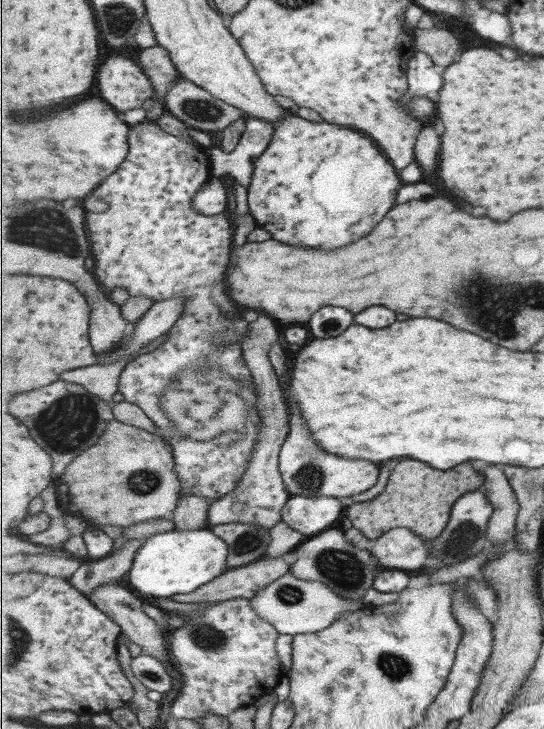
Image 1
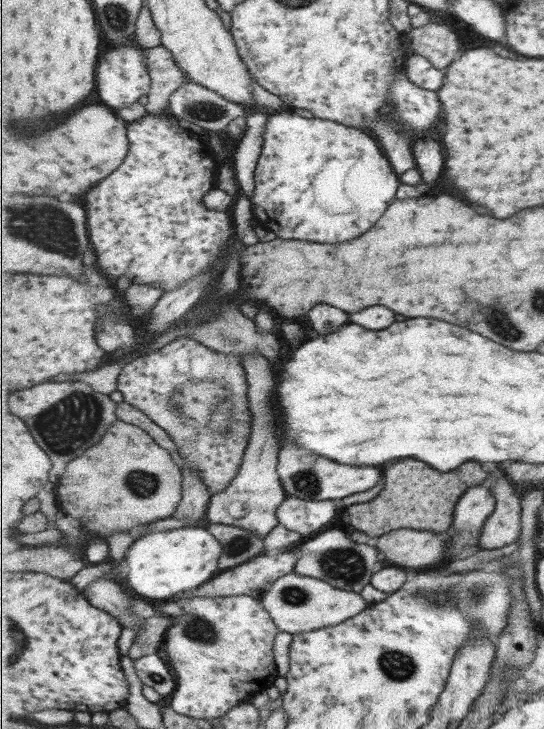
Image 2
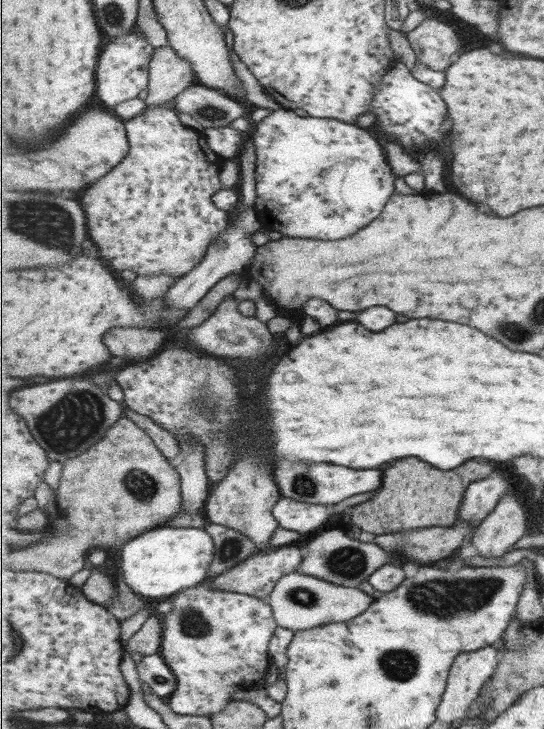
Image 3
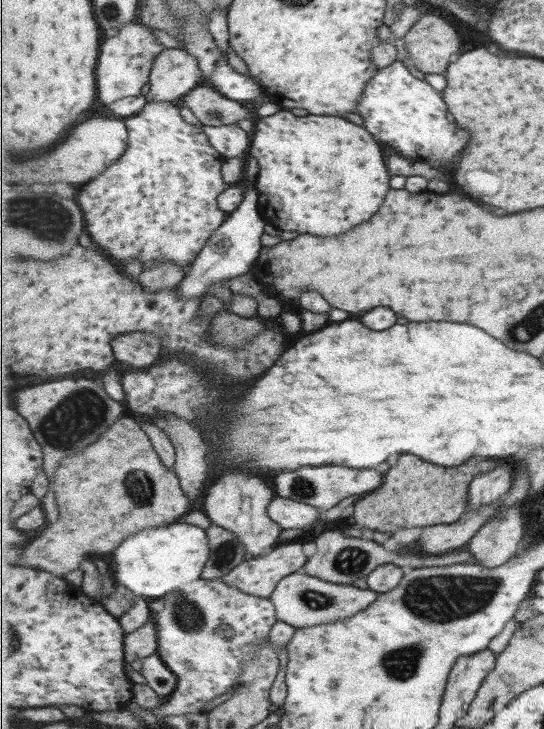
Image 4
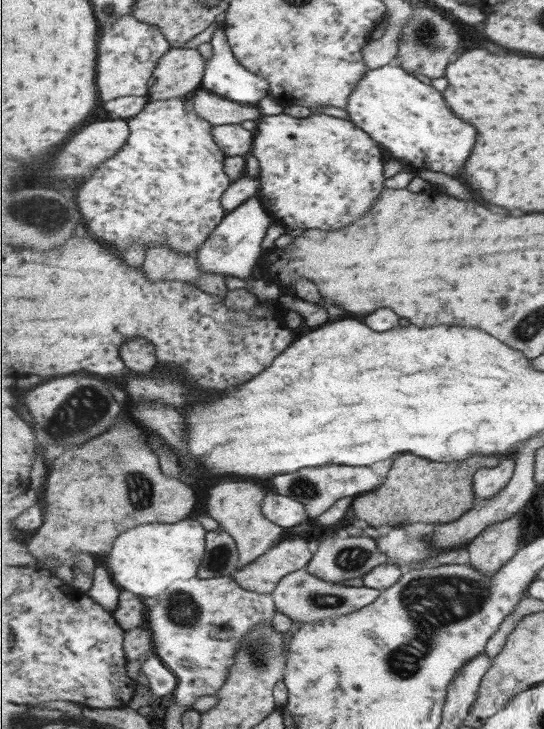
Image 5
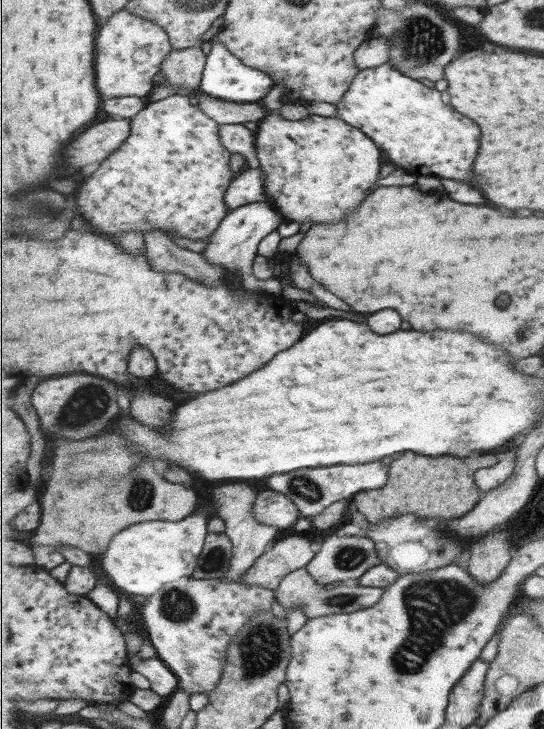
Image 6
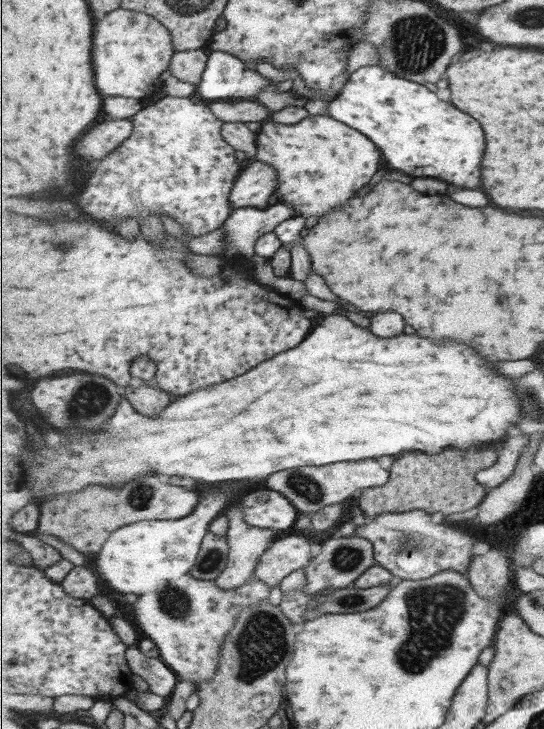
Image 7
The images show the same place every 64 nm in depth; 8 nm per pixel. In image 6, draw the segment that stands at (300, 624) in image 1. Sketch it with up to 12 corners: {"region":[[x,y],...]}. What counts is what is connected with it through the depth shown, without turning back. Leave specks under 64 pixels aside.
{"region":[[306,568],[275,590],[279,604],[307,618],[375,606],[387,588],[321,586]]}

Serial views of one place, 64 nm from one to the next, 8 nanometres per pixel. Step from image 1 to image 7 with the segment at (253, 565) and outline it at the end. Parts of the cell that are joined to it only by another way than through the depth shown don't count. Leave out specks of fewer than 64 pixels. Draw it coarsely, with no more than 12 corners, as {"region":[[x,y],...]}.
{"region":[[307,536],[273,542],[253,578],[271,588],[312,560]]}

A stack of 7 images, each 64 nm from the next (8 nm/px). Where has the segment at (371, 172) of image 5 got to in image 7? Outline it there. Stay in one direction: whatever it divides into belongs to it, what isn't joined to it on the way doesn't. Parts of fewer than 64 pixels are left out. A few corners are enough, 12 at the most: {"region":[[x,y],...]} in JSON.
{"region":[[329,115],[269,119],[258,159],[296,217],[347,205],[380,148]]}

